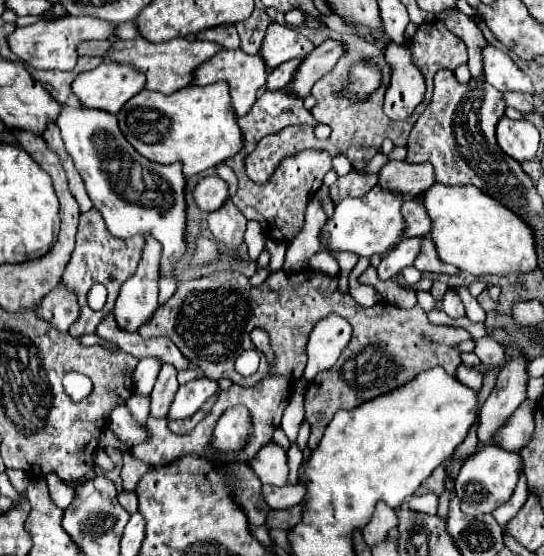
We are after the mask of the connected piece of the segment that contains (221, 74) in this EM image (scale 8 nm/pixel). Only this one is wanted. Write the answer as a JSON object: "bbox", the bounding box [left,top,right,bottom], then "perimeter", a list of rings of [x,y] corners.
{"bbox":[193,50,267,116],"perimeter":[[[221,50],[213,58],[203,62],[199,68],[195,68],[195,76],[193,76],[195,86],[213,84],[213,82],[229,84],[229,94],[231,94],[231,104],[233,104],[235,116],[243,116],[243,114],[247,114],[247,110],[251,110],[251,104],[255,104],[259,90],[267,82],[267,68],[263,64],[263,58],[259,58],[259,54],[249,56],[249,54],[243,54],[243,50]]]}

